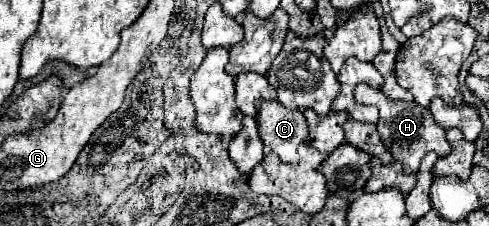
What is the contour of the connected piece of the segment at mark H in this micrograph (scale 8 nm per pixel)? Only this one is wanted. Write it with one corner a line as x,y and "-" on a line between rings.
359,83
355,87
355,99
357,99
357,103
369,103
369,105
375,105
379,109
379,121
377,121
379,135
381,135
383,143
387,145
387,149
391,151
393,159
403,161
405,169
409,173
415,173
419,169
423,157
431,151
439,153
441,157
451,153
451,143
445,137
445,129
435,123
429,109
423,109
417,103
407,103
401,99
389,99
383,95
381,89
373,89
367,83

